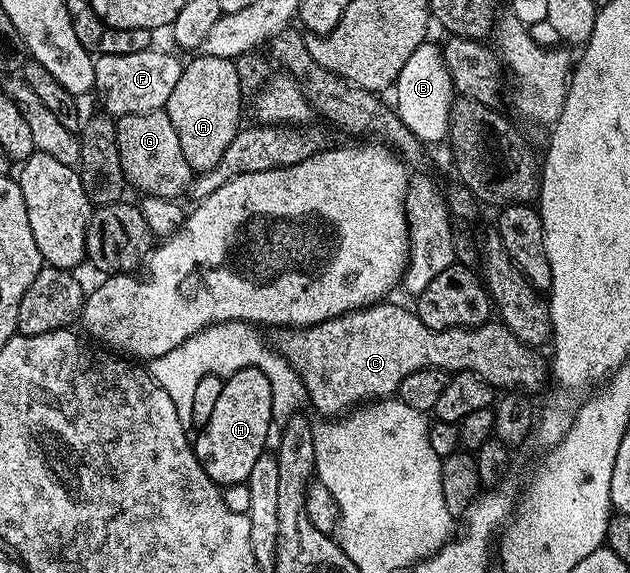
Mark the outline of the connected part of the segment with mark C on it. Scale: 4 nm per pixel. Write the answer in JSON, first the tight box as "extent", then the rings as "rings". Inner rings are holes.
{"extent":[281,305,542,417],"rings":[[[371,305],[340,315],[337,319],[326,319],[311,326],[309,330],[287,330],[290,332],[282,339],[281,354],[285,355],[291,367],[298,372],[305,394],[314,402],[314,407],[320,414],[338,417],[363,401],[393,396],[404,377],[423,369],[441,369],[446,373],[473,373],[495,388],[506,387],[502,389],[530,389],[526,387],[532,386],[534,379],[542,375],[541,361],[526,348],[527,344],[523,340],[516,338],[501,322],[486,321],[469,329],[434,331],[424,325],[413,310],[382,306],[386,305]]]}

